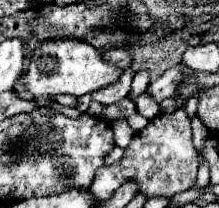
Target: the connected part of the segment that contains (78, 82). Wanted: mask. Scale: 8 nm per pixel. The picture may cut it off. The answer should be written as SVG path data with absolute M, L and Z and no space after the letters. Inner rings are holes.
M53 38L49 42L41 42L31 56L29 70L23 74L23 86L33 98L53 98L57 94L73 94L83 96L95 92L121 76L119 68L113 68L101 60L101 54L77 38Z

